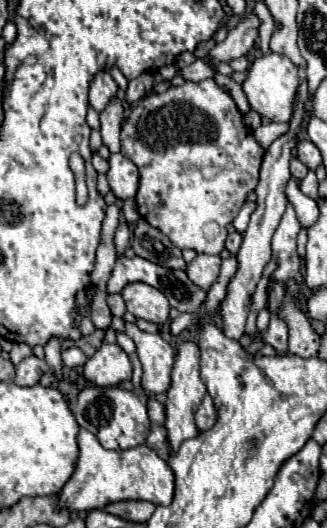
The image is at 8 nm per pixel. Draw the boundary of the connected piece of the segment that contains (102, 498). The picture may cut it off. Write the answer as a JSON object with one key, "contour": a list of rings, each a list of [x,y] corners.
{"contour":[[[80,428],[78,432],[78,462],[74,474],[60,492],[60,506],[68,510],[92,510],[104,508],[110,502],[120,500],[148,500],[152,504],[168,506],[174,496],[174,476],[168,464],[148,446],[136,446],[124,452],[106,450],[92,432]]]}

